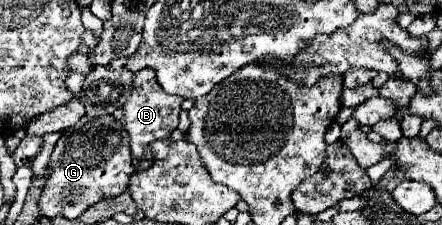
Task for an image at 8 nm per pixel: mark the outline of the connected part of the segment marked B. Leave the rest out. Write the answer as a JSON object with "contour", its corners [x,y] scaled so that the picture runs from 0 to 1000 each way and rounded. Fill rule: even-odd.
{"contour":[[[324,307],[314,324],[305,324],[305,360],[301,360],[301,413],[287,449],[283,484],[283,573],[296,609],[296,680],[305,707],[324,707],[328,671],[337,653],[342,627],[351,618],[373,618],[382,609],[396,573],[400,573],[400,529],[405,529],[405,493],[410,493],[410,431],[369,413],[369,387],[355,369],[355,333],[346,307]]]}

